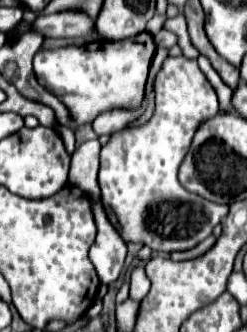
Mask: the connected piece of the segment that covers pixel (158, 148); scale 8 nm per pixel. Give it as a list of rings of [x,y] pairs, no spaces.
[[[185,56],[167,58],[155,80],[155,114],[153,118],[139,128],[125,128],[111,136],[111,140],[101,148],[101,168],[99,168],[99,186],[101,200],[107,212],[109,222],[121,234],[125,242],[141,242],[157,252],[175,252],[175,250],[191,250],[207,236],[211,236],[213,228],[227,216],[227,204],[209,202],[189,190],[185,190],[177,180],[177,170],[187,154],[195,130],[211,116],[219,112],[219,102],[215,90],[209,86],[207,78],[197,66],[197,60],[189,60]]]

